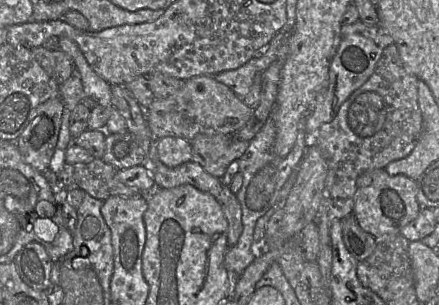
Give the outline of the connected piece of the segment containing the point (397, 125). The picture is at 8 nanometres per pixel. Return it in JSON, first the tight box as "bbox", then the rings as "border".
{"bbox":[306,43,423,286],"border":[[[393,43],[383,50],[373,74],[341,105],[335,118],[322,125],[313,137],[306,136],[306,146],[316,145],[327,164],[323,198],[317,215],[320,240],[317,262],[322,278],[328,286],[331,281],[333,257],[330,228],[335,220],[353,215],[357,178],[366,171],[384,169],[389,163],[407,157],[419,140],[423,119],[418,105],[417,83],[418,79],[405,70],[398,49]]]}

